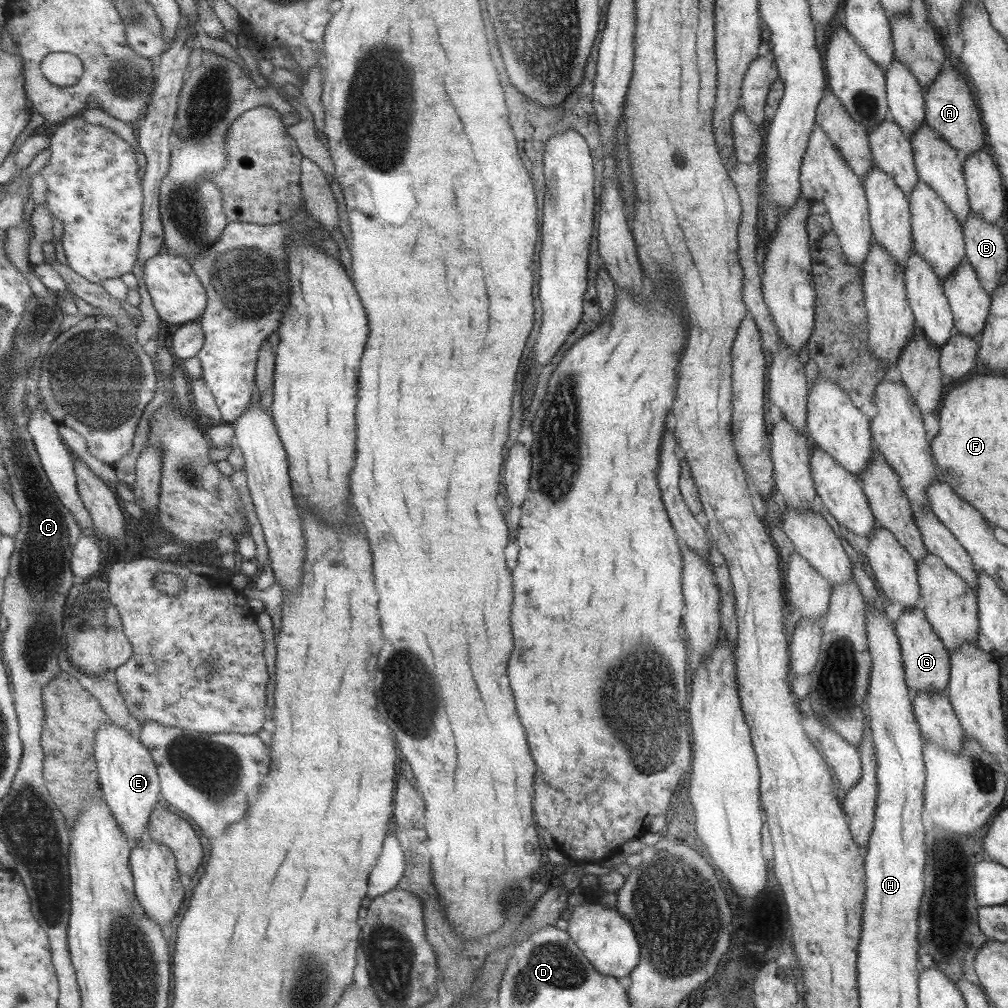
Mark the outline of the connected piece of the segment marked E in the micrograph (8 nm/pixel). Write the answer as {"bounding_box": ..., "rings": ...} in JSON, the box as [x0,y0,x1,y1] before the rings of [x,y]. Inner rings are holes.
{"bounding_box":[97,722,163,844],"rings":[[[114,722],[102,725],[97,738],[97,758],[104,797],[114,809],[126,835],[138,844],[149,830],[154,811],[163,803],[157,760],[141,737]]]}

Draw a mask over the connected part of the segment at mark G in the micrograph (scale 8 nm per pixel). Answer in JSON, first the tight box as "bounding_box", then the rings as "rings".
{"bounding_box":[893,607,950,694],"rings":[[[903,607],[903,610],[893,618],[893,624],[896,635],[900,639],[907,688],[926,694],[945,690],[950,680],[950,652],[926,620],[922,607]]]}

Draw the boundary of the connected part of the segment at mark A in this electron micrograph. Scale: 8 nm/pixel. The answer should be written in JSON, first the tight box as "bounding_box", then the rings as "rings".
{"bounding_box":[925,66,986,159],"rings":[[[954,66],[940,70],[936,80],[925,89],[925,122],[942,138],[948,140],[950,146],[956,148],[961,159],[978,152],[986,144],[981,111],[978,105],[974,104],[968,84]]]}

